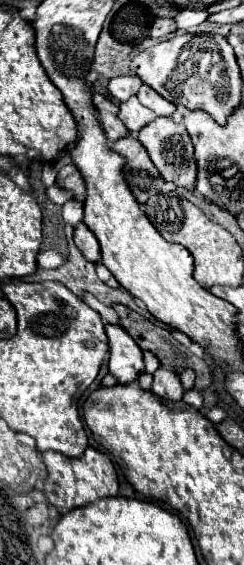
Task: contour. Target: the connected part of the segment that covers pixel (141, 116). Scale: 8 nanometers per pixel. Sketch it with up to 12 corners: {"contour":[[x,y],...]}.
{"contour":[[137,96],[121,102],[119,118],[131,132],[155,120]]}

